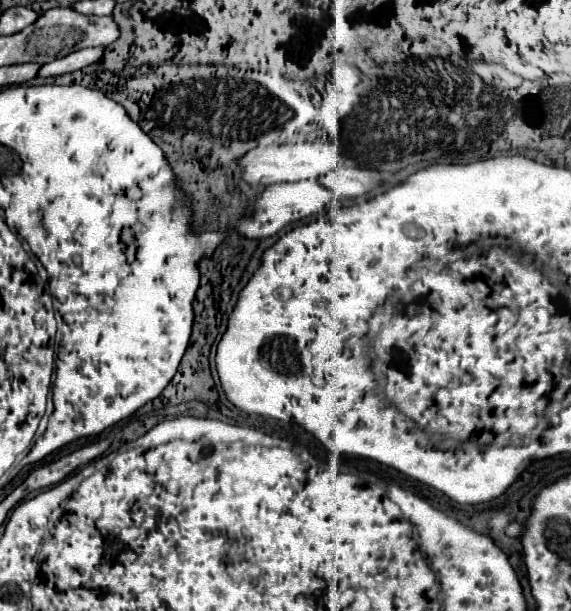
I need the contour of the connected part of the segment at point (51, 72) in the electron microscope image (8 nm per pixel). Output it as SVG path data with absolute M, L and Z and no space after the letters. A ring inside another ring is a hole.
M92 47L92 49L80 49L68 57L56 59L52 63L42 65L40 69L40 77L56 77L56 75L64 75L64 73L74 73L80 71L88 65L94 65L102 59L102 55L106 53L106 47Z

